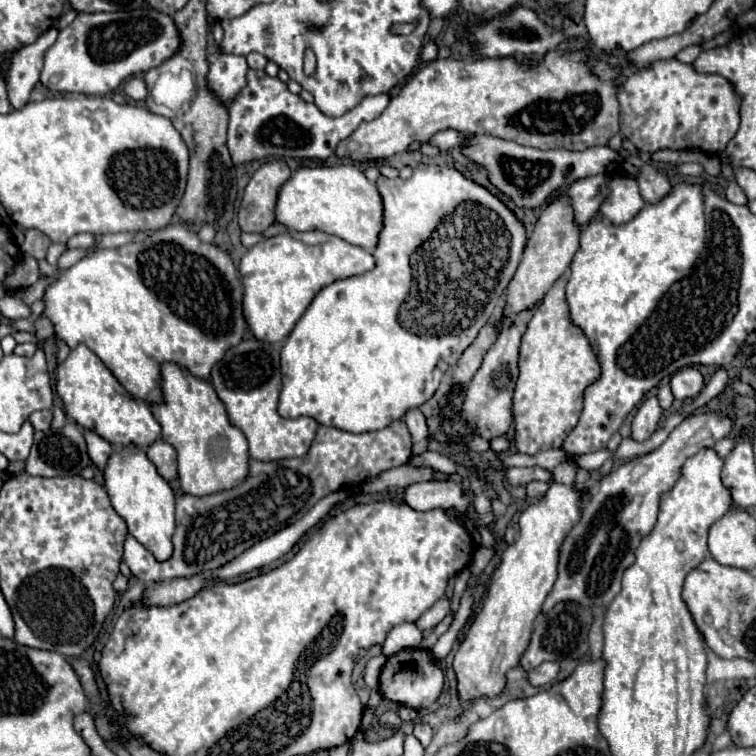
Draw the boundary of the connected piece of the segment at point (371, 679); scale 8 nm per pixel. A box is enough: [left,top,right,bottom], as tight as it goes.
[364,654,386,686]

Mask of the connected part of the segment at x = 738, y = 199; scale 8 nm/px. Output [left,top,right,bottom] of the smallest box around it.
[726,182,748,204]

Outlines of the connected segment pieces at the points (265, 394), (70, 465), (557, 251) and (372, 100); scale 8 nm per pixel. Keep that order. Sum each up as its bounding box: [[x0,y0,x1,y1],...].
[[210,340,316,462],[26,422,90,478],[504,196,580,326],[230,70,390,162]]

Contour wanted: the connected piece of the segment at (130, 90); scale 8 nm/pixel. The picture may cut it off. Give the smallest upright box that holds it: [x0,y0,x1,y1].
[122,76,148,100]

